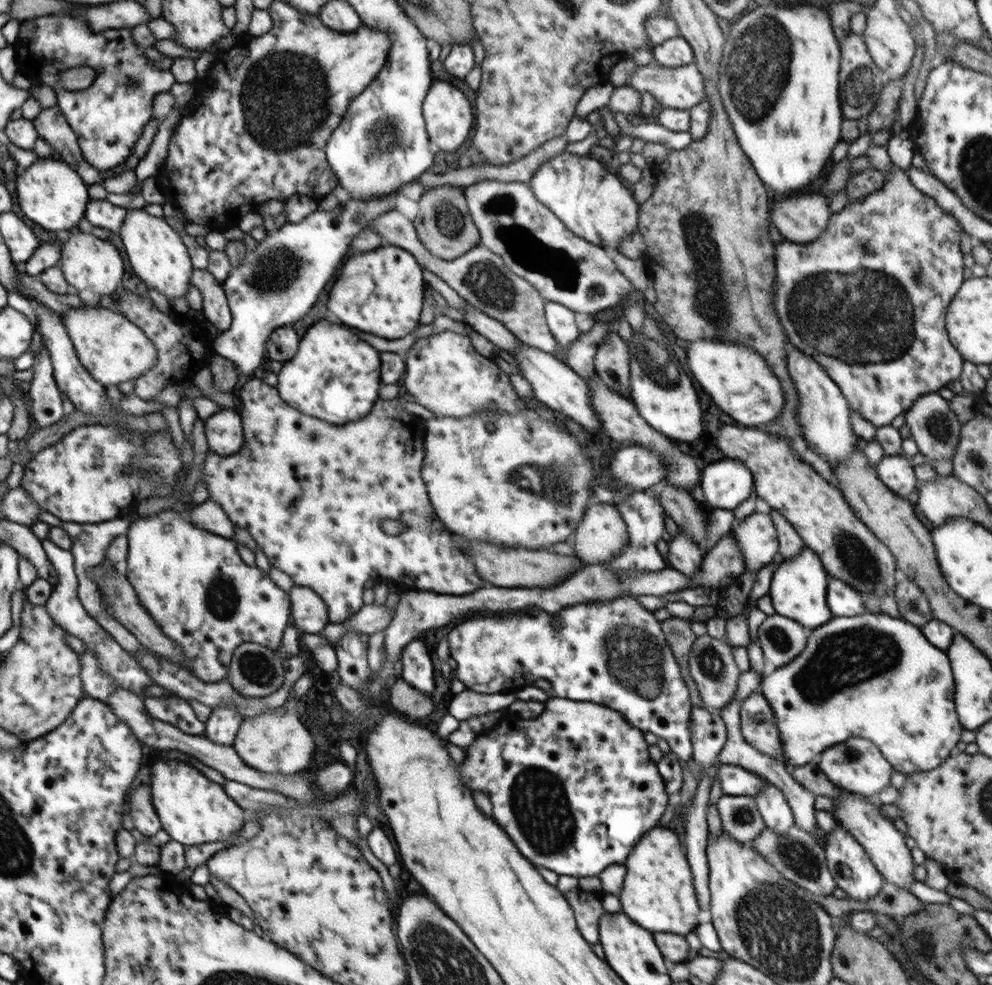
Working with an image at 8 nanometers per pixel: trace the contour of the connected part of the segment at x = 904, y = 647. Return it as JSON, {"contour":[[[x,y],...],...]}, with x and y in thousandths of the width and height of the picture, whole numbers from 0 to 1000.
{"contour":[[[873,621],[859,626],[840,625],[832,635],[817,640],[810,660],[807,660],[800,670],[784,677],[776,685],[769,685],[765,701],[768,702],[768,705],[779,719],[784,745],[786,745],[786,753],[788,753],[790,777],[800,780],[811,778],[824,765],[831,763],[833,759],[852,753],[855,749],[873,749],[881,753],[881,756],[887,760],[887,764],[893,770],[893,773],[897,774],[901,782],[915,787],[923,786],[923,784],[935,784],[946,780],[950,774],[953,774],[963,764],[965,754],[970,749],[968,747],[970,737],[966,735],[966,727],[964,727],[964,719],[962,719],[963,689],[961,688],[961,682],[958,682],[958,680],[959,672],[954,660],[951,661],[944,655],[939,654],[936,650],[933,650],[927,637],[921,636],[910,627],[898,626],[893,622]]]}

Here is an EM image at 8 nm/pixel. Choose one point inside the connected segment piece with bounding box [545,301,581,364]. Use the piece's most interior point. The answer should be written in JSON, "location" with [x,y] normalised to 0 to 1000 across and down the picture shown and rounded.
{"location":[565,325]}

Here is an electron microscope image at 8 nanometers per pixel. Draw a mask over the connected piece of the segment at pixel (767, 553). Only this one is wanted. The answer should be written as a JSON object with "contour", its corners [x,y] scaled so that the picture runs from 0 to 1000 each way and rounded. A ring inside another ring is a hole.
{"contour":[[[775,522],[752,524],[736,542],[747,558],[751,581],[764,581],[785,560],[784,541]]]}

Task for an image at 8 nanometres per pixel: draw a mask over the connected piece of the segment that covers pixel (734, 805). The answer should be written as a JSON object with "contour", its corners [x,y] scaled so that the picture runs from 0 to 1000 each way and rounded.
{"contour":[[[729,807],[723,820],[730,845],[746,856],[763,850],[771,840],[760,809]]]}

